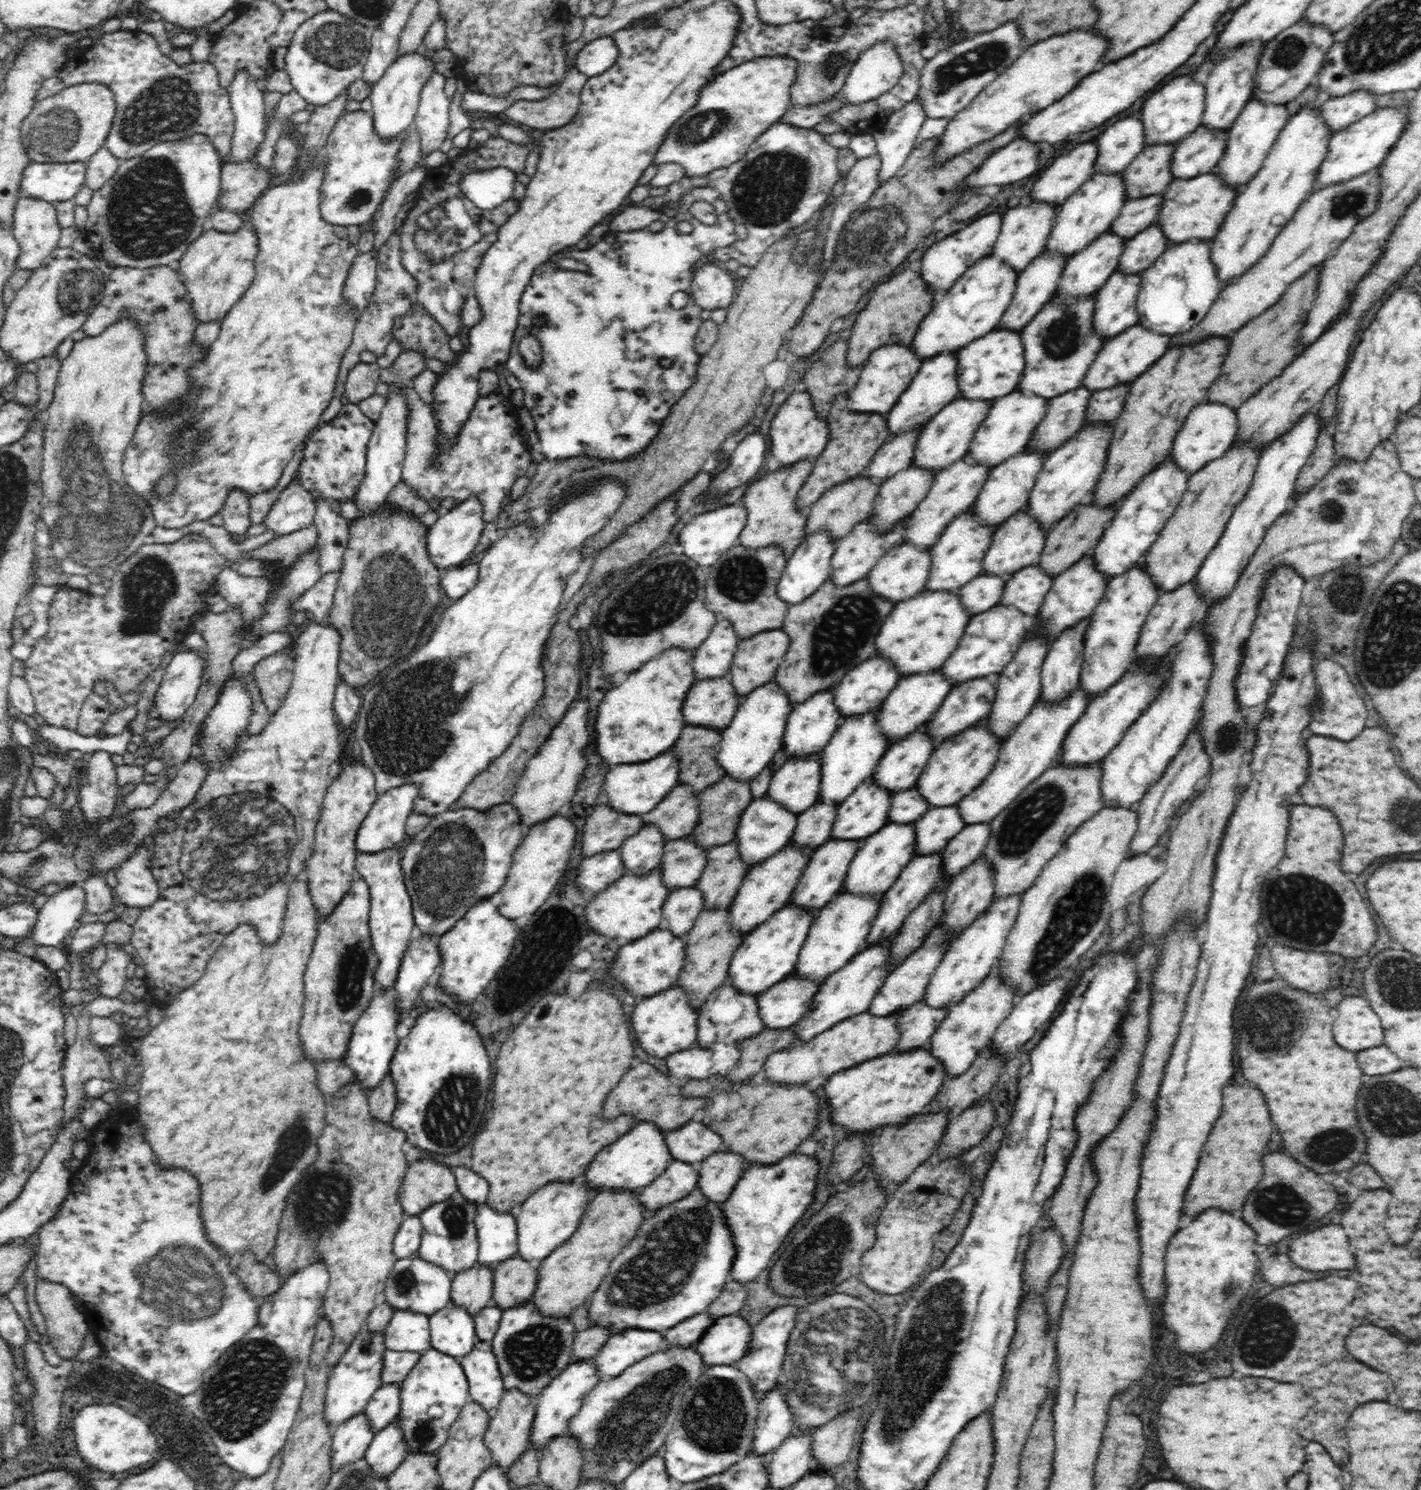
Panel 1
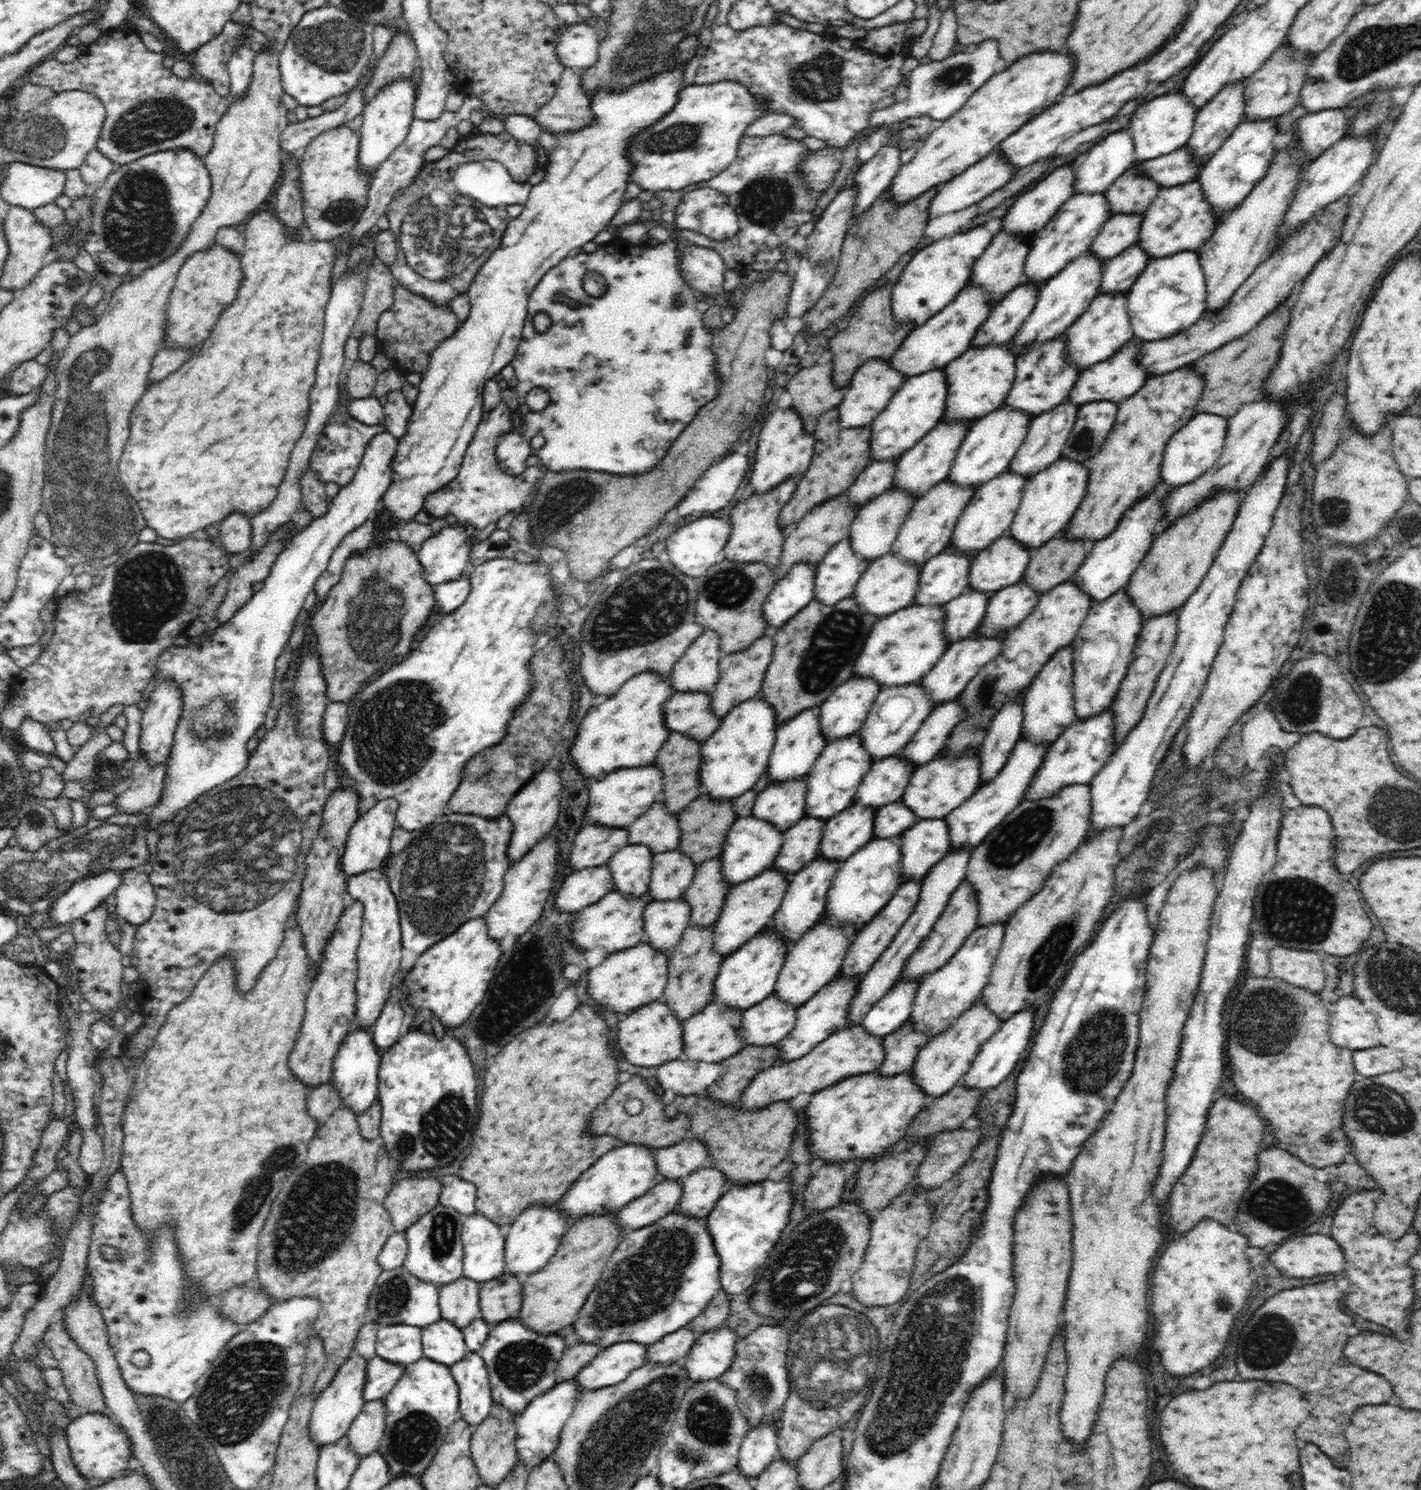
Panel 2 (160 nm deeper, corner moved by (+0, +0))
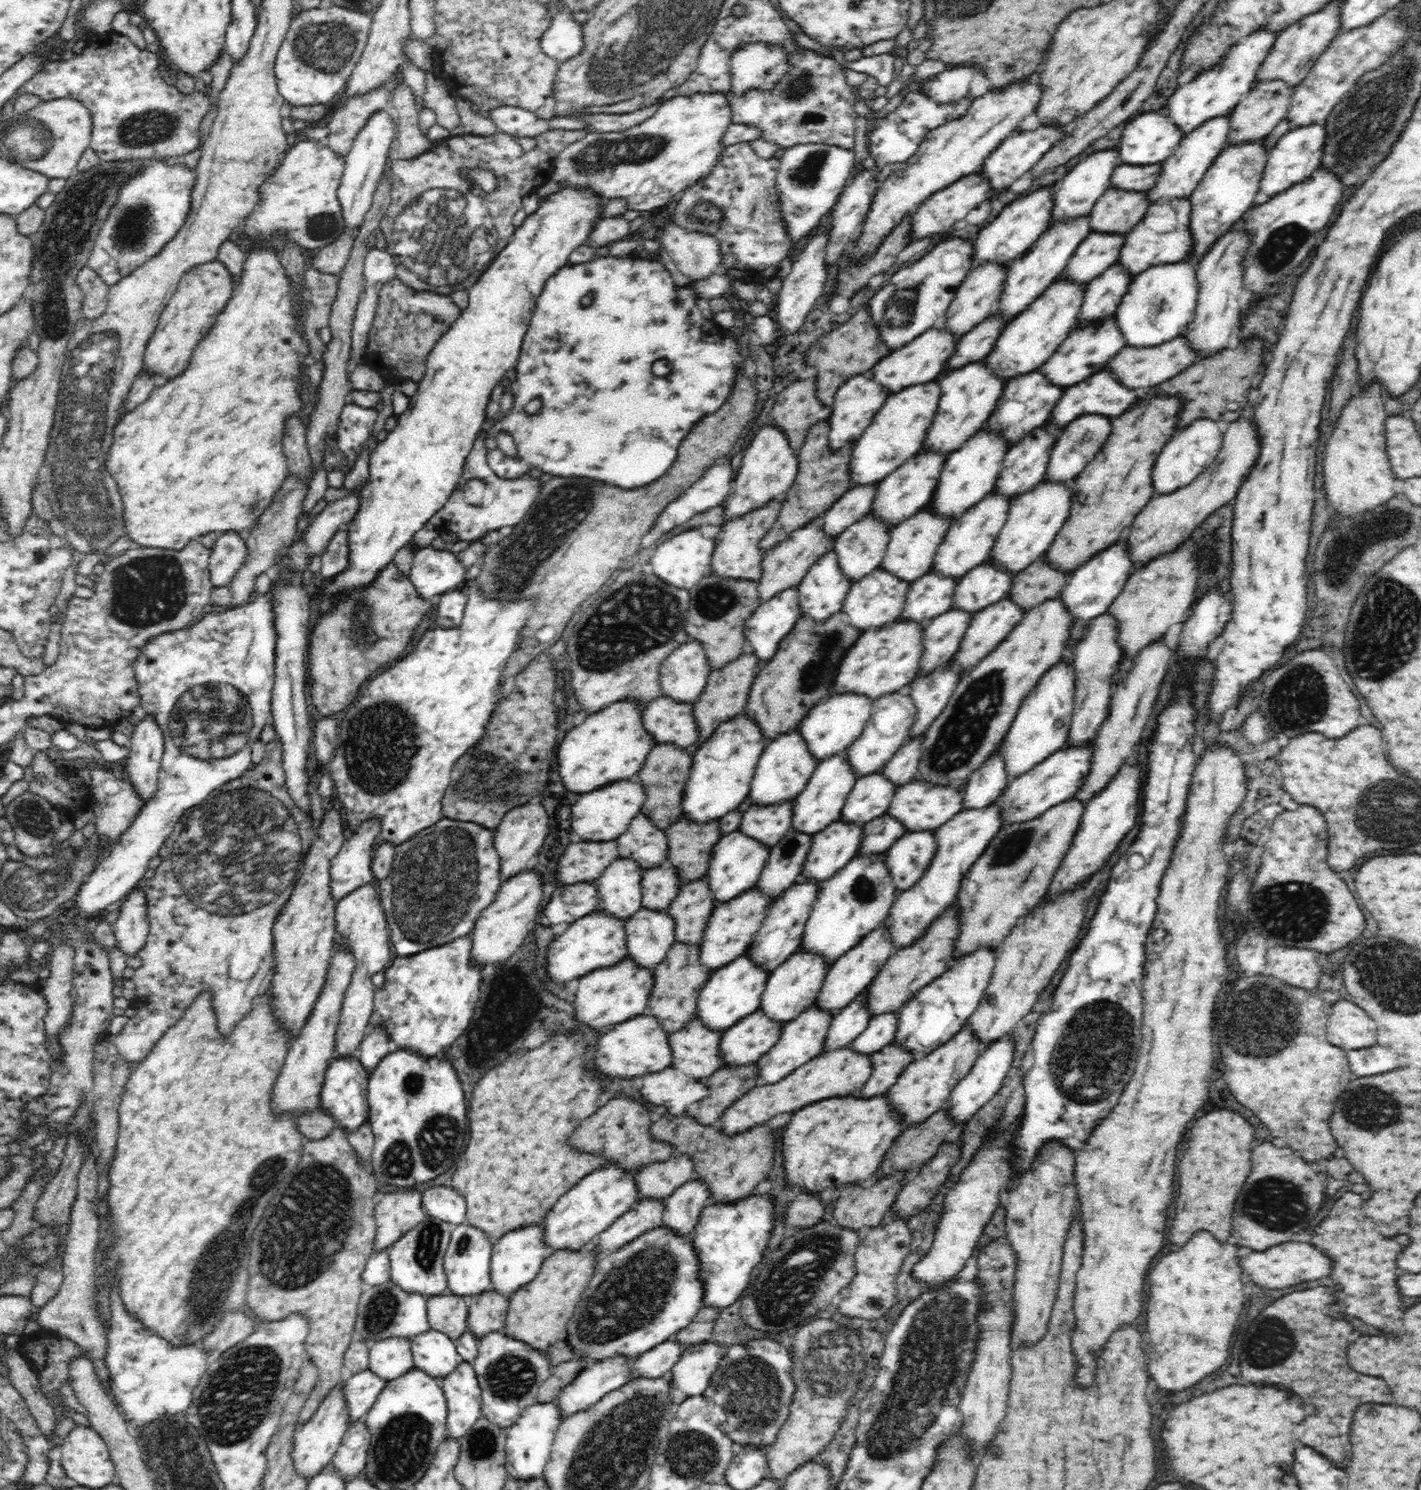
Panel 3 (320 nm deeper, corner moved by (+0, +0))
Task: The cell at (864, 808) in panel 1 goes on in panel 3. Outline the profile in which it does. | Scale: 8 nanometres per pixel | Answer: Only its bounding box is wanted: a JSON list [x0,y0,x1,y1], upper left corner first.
[801,819,863,884]

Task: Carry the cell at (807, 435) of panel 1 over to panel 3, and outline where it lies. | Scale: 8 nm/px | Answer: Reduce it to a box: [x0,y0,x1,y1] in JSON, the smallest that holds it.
[724,423,799,520]

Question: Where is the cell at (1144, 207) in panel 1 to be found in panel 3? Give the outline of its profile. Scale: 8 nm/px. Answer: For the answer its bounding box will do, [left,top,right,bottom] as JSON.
[1060,232,1124,286]

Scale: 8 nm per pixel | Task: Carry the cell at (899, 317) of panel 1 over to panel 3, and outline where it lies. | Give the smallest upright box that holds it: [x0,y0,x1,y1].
[805,305,890,406]

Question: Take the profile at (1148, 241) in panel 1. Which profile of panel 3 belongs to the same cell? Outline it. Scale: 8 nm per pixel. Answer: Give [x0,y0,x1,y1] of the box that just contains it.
[1074,262,1131,327]

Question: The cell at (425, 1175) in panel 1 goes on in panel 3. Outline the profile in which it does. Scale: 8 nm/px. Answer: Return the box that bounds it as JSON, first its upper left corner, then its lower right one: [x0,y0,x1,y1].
[373,1189,426,1251]

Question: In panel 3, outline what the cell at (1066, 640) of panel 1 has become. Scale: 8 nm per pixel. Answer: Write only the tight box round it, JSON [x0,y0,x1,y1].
[1003,660,1075,779]

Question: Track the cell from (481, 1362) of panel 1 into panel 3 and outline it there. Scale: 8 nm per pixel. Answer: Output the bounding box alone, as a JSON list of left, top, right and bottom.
[442,1361,482,1439]

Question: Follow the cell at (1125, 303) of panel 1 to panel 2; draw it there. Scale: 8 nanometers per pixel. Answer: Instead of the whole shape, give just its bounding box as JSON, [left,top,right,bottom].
[1066,293,1134,371]

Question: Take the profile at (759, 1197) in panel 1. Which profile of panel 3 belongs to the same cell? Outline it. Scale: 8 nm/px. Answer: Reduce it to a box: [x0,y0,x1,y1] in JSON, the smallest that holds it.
[690,1194,774,1308]

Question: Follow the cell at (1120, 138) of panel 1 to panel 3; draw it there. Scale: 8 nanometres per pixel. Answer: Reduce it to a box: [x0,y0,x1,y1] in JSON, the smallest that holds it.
[1050,148,1119,225]

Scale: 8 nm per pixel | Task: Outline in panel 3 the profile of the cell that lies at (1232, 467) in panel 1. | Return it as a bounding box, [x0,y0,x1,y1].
[1108,544,1200,685]

